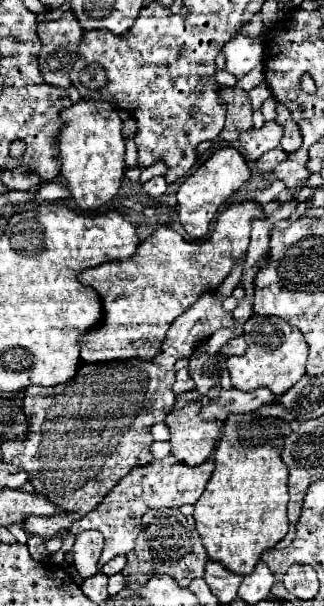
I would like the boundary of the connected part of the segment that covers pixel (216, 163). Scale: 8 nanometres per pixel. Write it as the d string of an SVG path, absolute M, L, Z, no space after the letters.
M221 148L205 164L201 164L189 178L185 178L185 182L177 190L179 220L185 232L191 238L205 238L219 208L229 200L231 194L235 194L249 180L249 176L249 168L239 150L235 148Z

